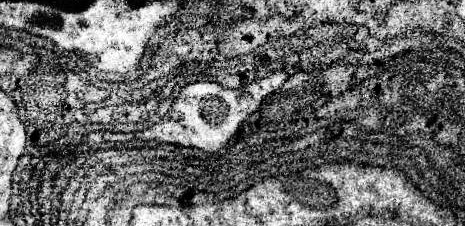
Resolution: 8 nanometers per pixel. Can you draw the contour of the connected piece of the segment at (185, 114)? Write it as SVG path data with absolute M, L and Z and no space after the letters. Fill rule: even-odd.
M196 80L196 82L190 82L184 88L180 88L180 94L172 102L170 110L158 122L154 122L150 128L136 134L134 132L104 131L102 140L124 143L128 142L128 138L139 136L140 140L146 142L168 142L168 144L198 148L208 152L208 154L216 154L238 132L237 116L238 118L246 118L246 116L254 114L256 108L260 106L260 102L262 102L260 80L254 80L254 82L250 82L250 84L246 84L244 88L238 88L238 90L230 90L230 88L224 88L220 84L206 82L206 80Z

